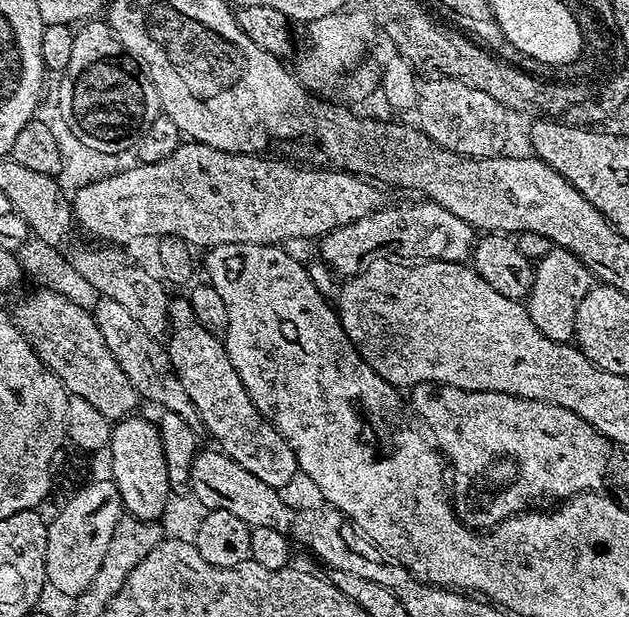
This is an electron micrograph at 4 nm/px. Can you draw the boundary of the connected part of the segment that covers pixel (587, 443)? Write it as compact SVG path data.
M418 383L412 388L413 411L429 426L428 434L438 451L447 460L451 468L451 502L456 510L458 519L467 527L474 529L492 529L505 519L512 519L530 509L540 508L548 499L564 501L573 495L582 495L585 491L600 492L605 483L605 474L609 471L609 450L611 444L604 435L590 425L583 417L579 417L571 411L554 403L539 401L538 399L524 399L518 395L508 395L498 391L468 391L458 387L442 387L436 383Z

